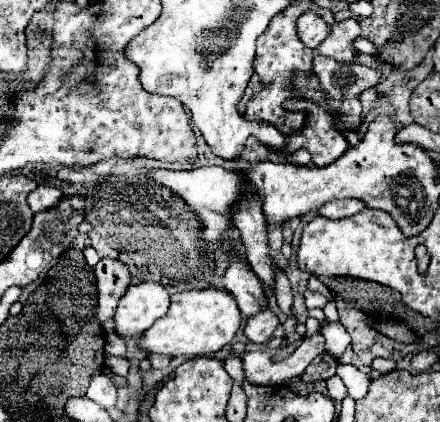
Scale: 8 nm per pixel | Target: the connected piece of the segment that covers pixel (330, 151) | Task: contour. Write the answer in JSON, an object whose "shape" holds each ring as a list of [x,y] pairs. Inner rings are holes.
{"shape":[[[288,100],[286,108],[308,112],[304,128],[288,136],[288,148],[284,152],[286,156],[296,152],[298,148],[306,148],[312,154],[312,162],[316,166],[328,166],[350,148],[342,130],[338,130],[334,116],[322,106],[308,100]]]}

